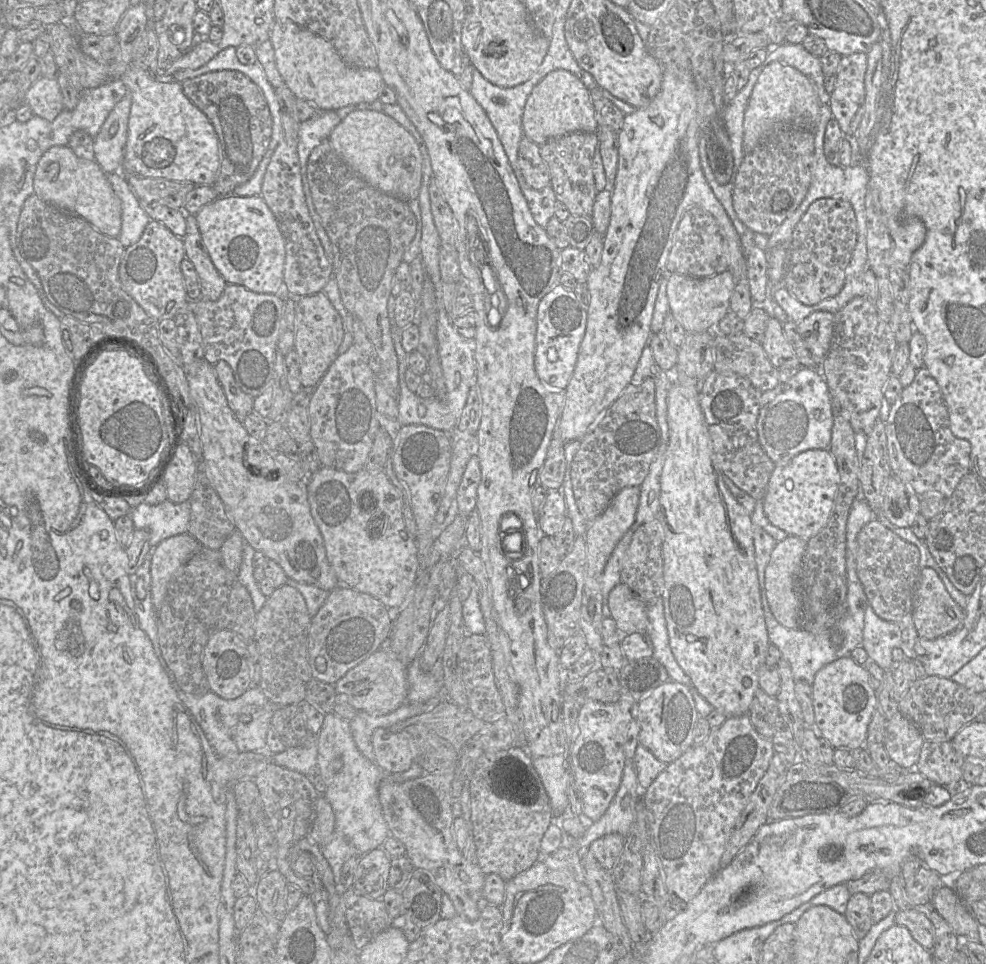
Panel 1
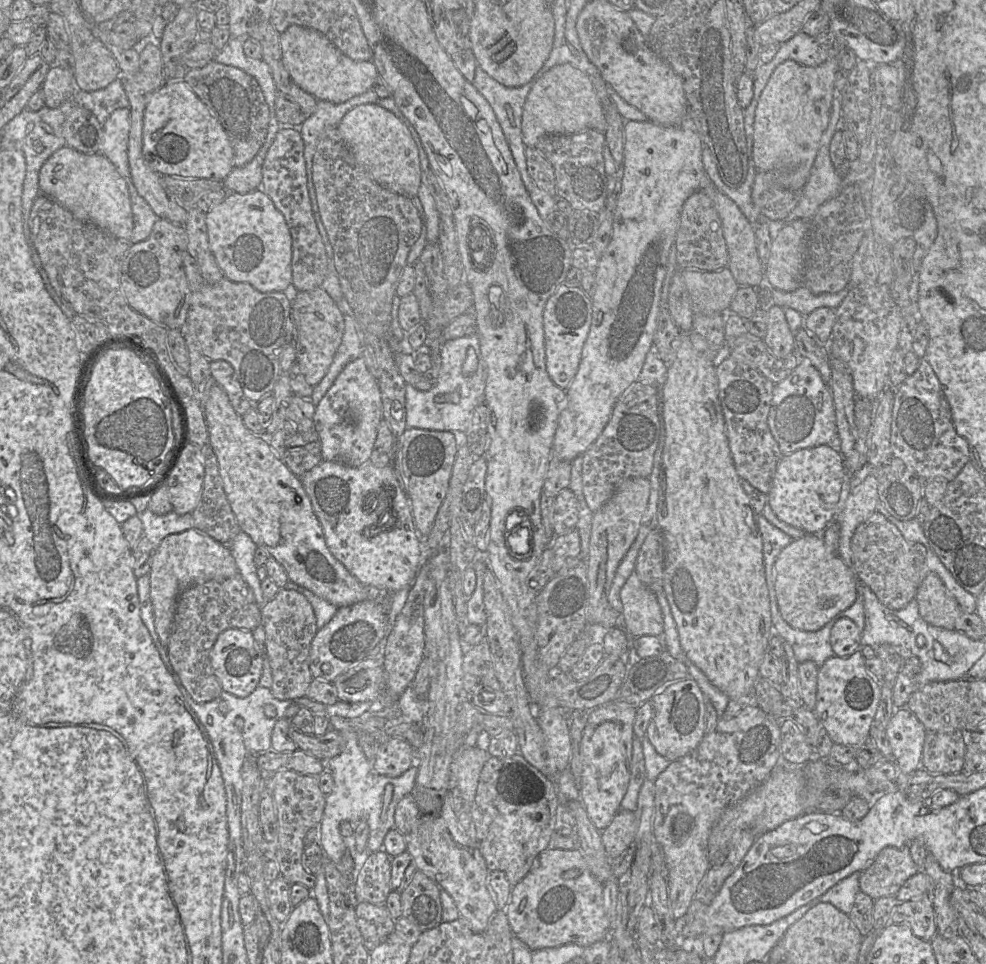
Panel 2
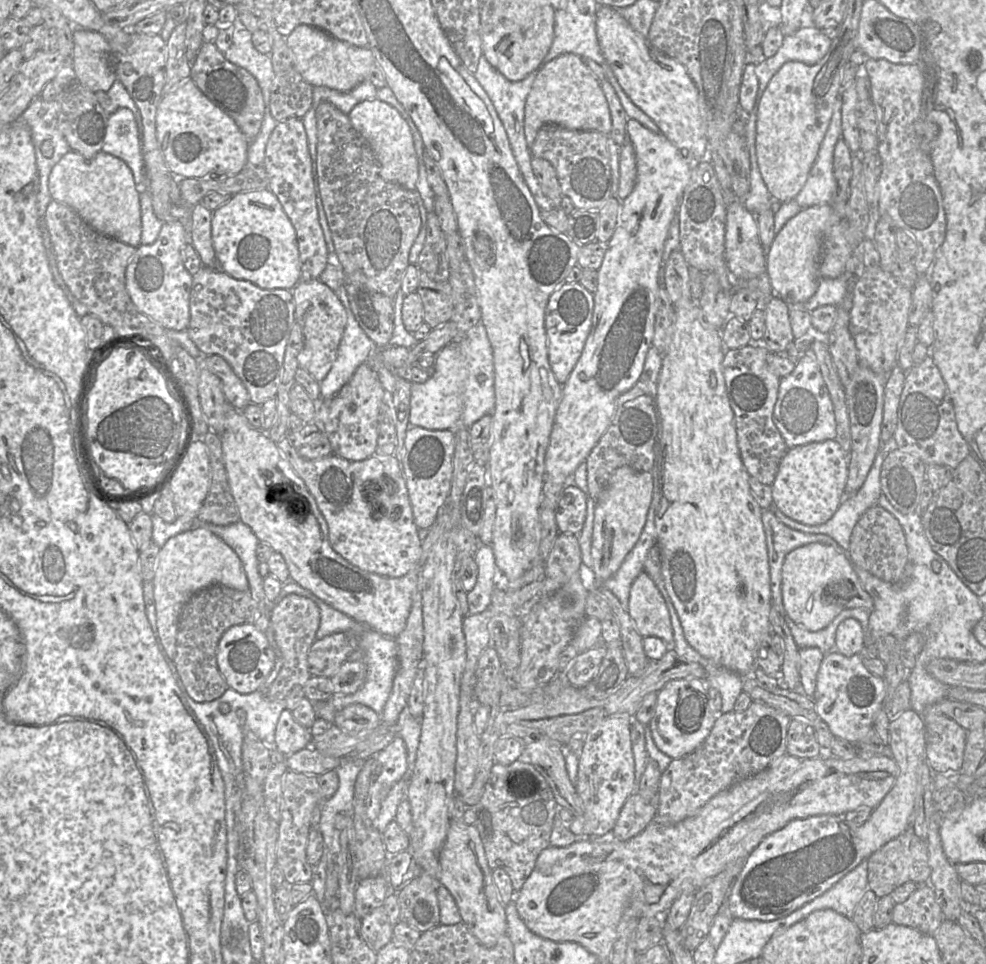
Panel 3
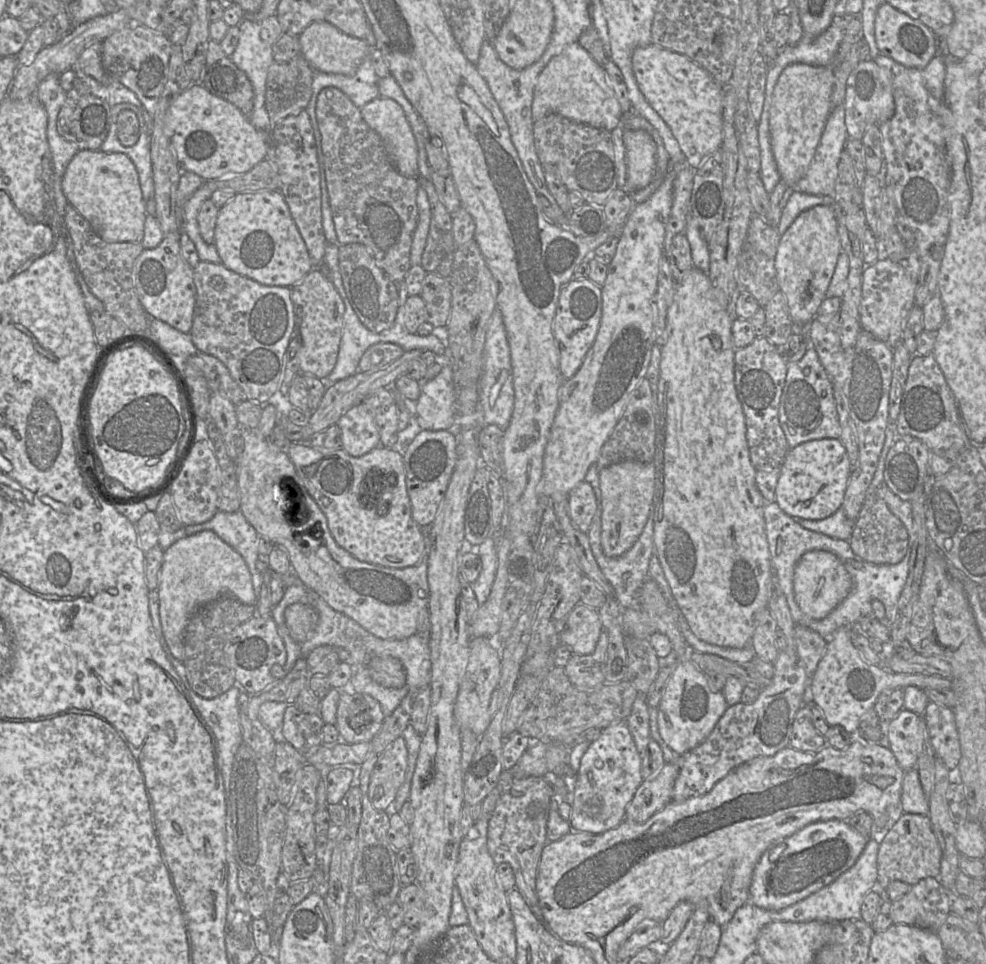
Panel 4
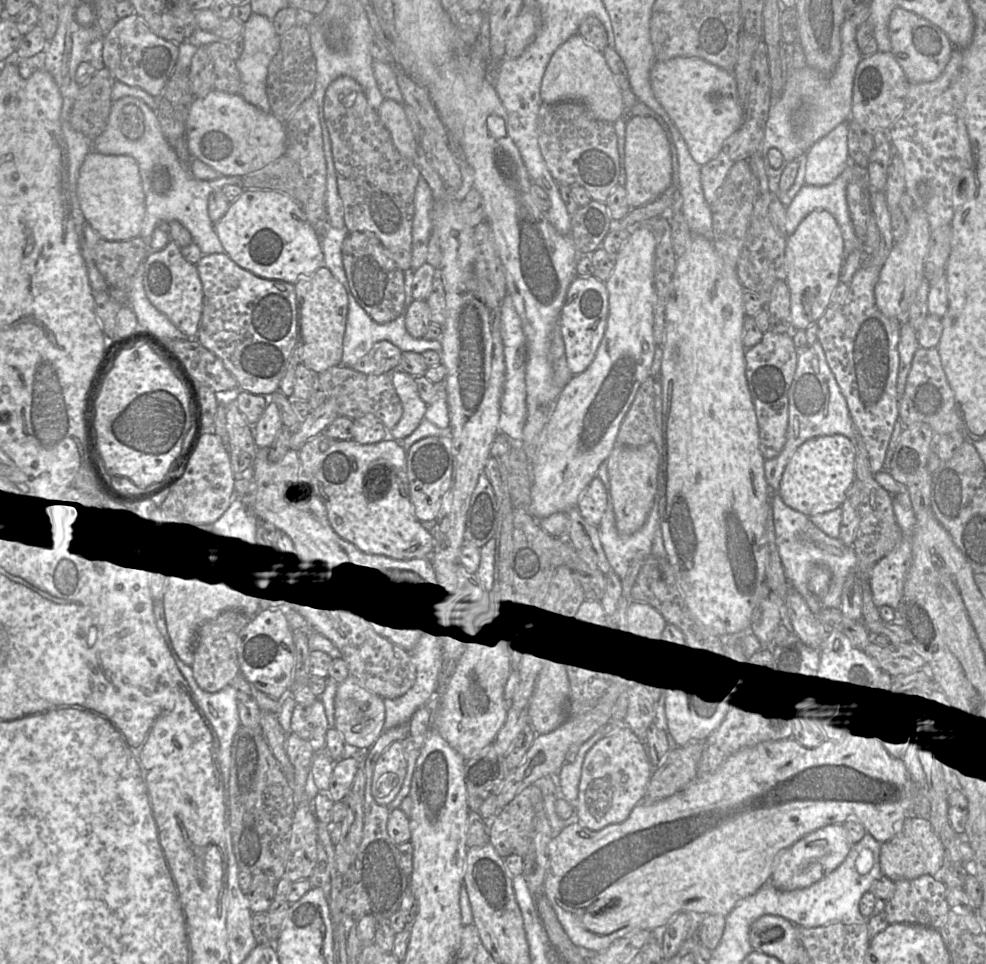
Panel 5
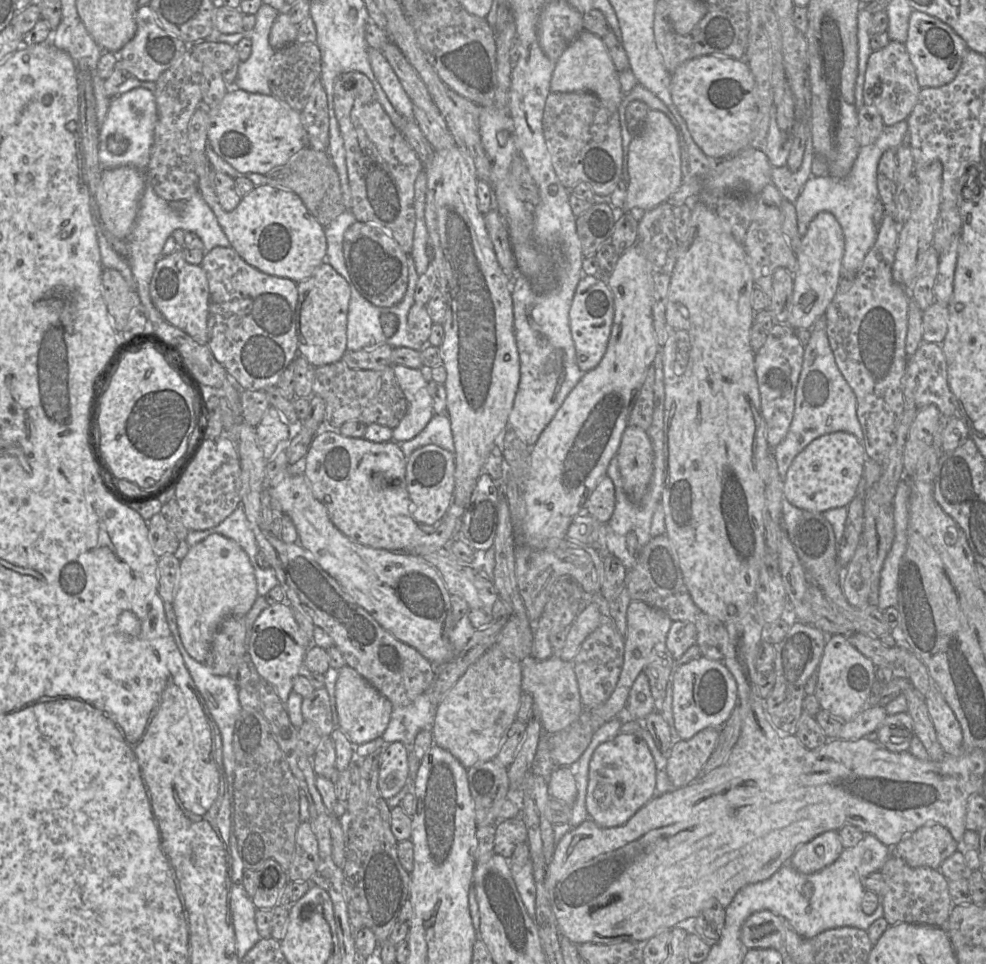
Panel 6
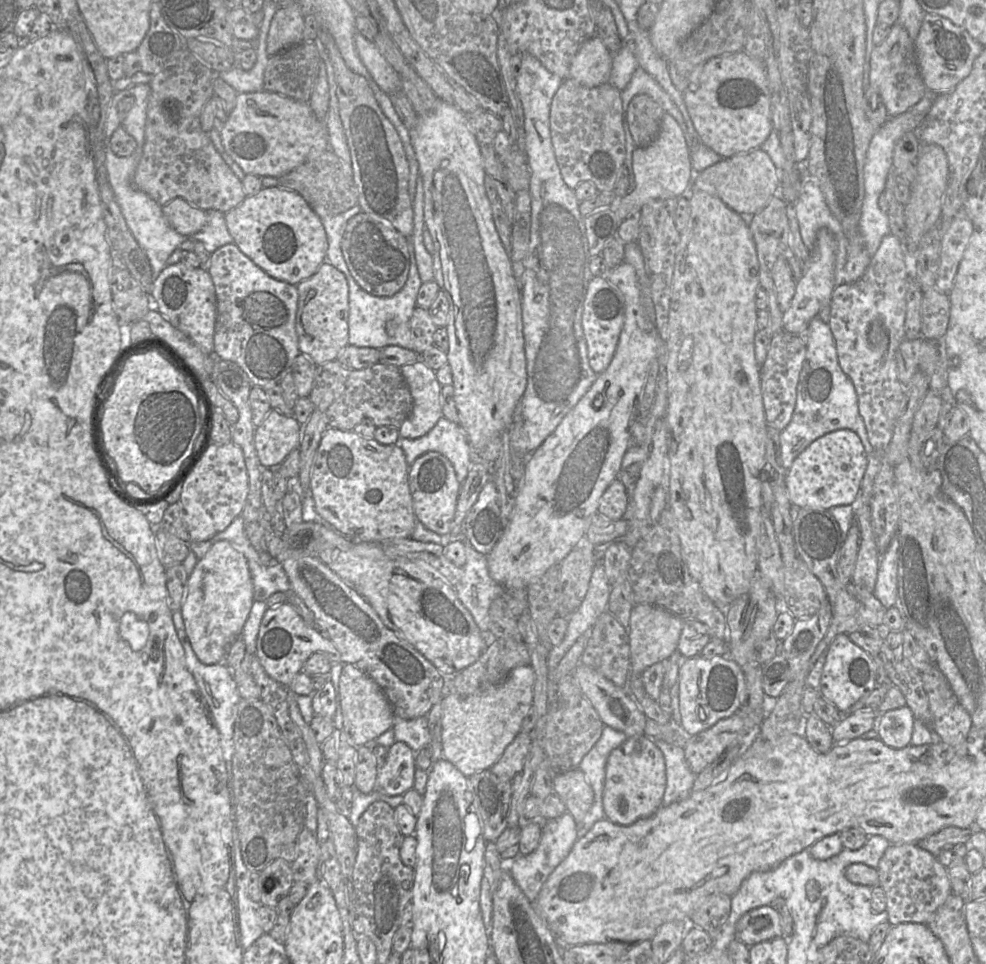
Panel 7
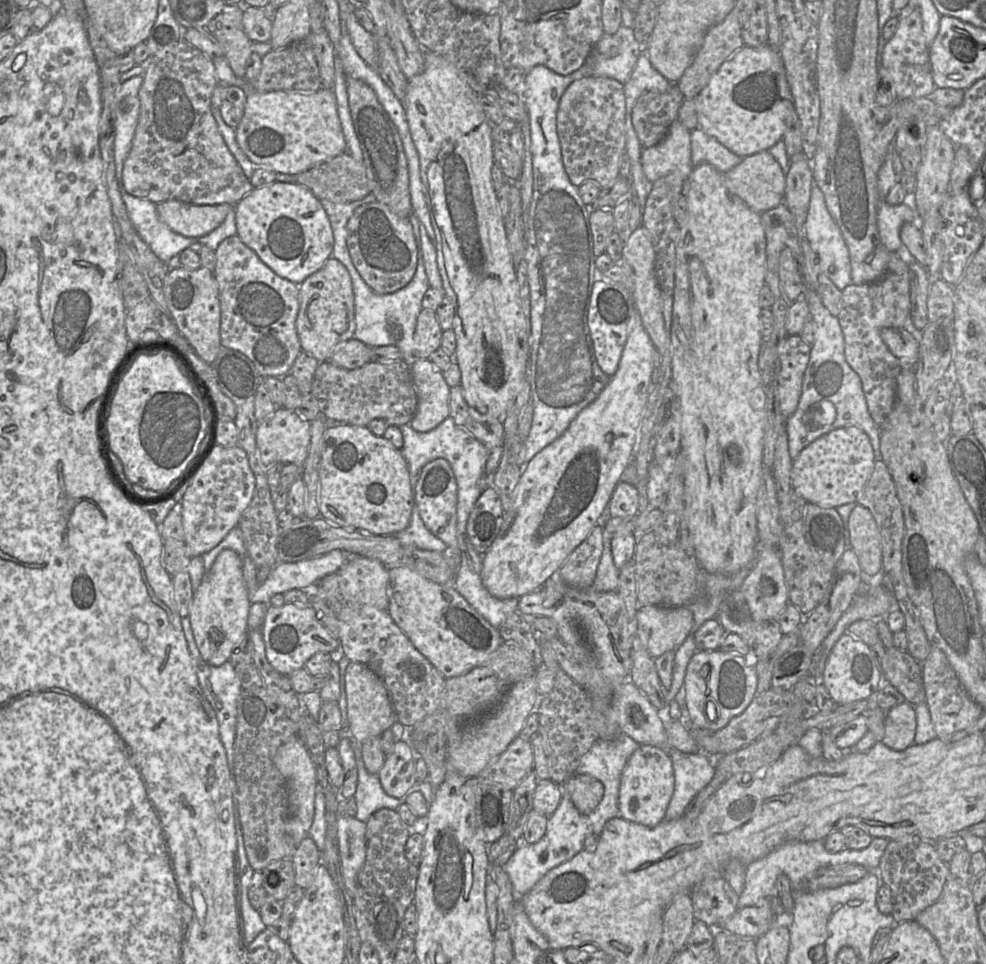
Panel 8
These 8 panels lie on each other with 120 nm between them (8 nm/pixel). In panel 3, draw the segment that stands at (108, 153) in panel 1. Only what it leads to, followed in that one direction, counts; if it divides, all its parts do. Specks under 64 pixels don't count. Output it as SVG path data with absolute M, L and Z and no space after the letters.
M126 107L119 108L109 116L102 151L122 159L131 169L136 183L146 182L138 125L130 109Z

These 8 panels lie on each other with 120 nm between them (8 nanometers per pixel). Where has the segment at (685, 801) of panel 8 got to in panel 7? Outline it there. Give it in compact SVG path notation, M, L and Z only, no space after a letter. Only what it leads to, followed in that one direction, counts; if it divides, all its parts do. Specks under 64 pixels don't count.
M659 739L651 740L662 752L665 760L667 780L662 806L666 807L690 795L697 775L690 769L682 747Z

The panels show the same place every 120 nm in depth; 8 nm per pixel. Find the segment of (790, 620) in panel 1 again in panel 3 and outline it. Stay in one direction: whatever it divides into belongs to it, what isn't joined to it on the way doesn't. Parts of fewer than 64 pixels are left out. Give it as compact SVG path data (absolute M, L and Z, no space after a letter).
M809 543L804 546L798 547L791 552L789 552L784 559L782 566L782 582L781 582L781 592L782 592L782 602L786 614L789 616L793 622L795 622L801 628L804 628L808 631L815 632L822 630L830 624L830 622L843 610L851 608L864 608L867 611L871 611L874 607L872 597L863 589L859 578L854 570L854 565L850 561L848 555L844 552L838 552L834 547L830 545L825 545L822 543Z

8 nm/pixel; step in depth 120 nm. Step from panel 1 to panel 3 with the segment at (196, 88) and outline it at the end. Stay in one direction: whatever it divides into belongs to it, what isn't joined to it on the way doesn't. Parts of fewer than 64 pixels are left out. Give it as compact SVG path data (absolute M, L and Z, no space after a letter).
M214 42L203 43L195 61L191 64L190 79L208 99L236 122L249 141L258 135L265 111L258 82L246 69L228 61Z

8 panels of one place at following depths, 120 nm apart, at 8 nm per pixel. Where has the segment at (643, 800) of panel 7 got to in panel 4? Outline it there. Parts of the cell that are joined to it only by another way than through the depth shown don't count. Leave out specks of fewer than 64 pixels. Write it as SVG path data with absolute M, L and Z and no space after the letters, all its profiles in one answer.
M620 721L604 728L600 736L589 744L575 774L574 789L571 796L572 813L569 820L572 831L600 834L616 828L625 819L626 807L642 782L641 756L627 722Z

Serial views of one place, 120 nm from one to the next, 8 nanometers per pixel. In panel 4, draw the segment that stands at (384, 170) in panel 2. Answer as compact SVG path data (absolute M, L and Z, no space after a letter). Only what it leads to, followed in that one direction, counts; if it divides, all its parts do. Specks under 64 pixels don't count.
M379 96L360 108L368 126L382 138L397 171L418 178L418 148L412 128L401 105Z

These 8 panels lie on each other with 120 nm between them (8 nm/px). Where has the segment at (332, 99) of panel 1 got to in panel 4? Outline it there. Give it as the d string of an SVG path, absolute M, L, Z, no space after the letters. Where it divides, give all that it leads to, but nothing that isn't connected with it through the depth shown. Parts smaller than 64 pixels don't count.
M327 21L311 23L298 36L301 55L317 71L333 74L353 75L372 48L361 39L349 36Z

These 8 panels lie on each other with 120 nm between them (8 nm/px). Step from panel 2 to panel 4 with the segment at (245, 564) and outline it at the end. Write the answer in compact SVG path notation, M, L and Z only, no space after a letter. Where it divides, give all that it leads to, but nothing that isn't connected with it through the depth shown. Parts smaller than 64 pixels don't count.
M239 510L234 513L218 511L202 524L185 526L187 535L213 531L244 559L252 577L256 601L259 598L263 577L256 568L259 559L259 534Z

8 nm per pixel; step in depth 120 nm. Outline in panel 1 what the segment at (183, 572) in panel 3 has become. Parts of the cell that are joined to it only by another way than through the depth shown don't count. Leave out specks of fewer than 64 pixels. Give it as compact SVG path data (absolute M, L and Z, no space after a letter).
M188 533L167 538L153 548L151 580L156 616L173 575L201 548L201 544Z

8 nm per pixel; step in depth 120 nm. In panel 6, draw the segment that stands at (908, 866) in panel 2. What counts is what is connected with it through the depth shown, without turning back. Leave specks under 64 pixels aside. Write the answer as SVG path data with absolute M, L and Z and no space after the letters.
M940 824L924 825L891 848L892 854L903 859L910 867L929 867L935 870L939 870L943 861L958 849L959 845L949 830Z

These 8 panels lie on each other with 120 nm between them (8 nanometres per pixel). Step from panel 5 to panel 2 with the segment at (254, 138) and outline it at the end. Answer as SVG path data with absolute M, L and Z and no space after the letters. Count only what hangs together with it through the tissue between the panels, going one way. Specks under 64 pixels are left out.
M169 81L153 93L143 118L143 155L161 175L223 181L234 168L229 138L209 108L183 81Z

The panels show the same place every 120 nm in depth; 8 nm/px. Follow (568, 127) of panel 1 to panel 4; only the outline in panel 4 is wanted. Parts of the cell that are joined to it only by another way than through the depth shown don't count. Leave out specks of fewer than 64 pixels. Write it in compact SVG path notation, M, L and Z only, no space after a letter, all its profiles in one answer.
M574 42L550 59L538 76L531 106L532 121L549 113L558 114L573 122L611 132L620 126L622 111L602 65Z

